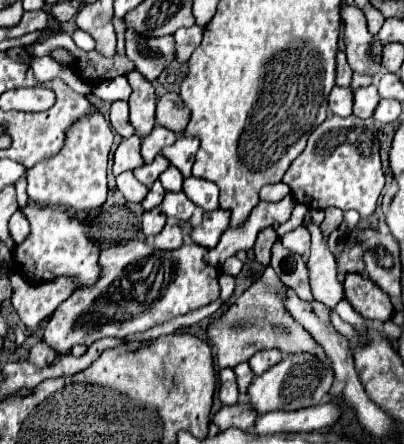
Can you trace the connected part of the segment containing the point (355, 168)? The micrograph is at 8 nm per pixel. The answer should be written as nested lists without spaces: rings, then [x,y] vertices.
[[[328,117],[320,129],[314,129],[304,153],[288,167],[282,179],[290,187],[290,195],[296,203],[304,203],[310,209],[338,207],[342,211],[354,209],[362,219],[368,219],[378,203],[384,187],[384,173],[378,155],[378,129],[374,119]]]

